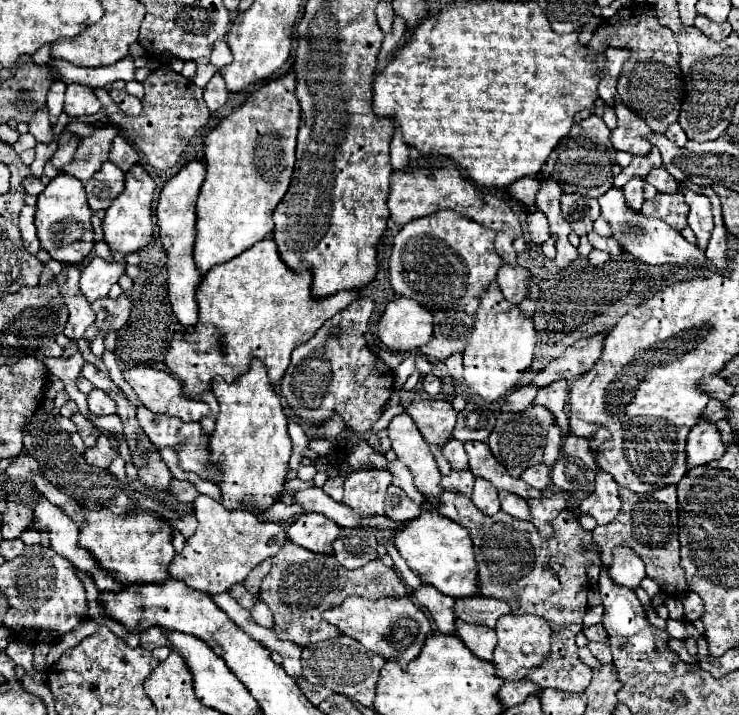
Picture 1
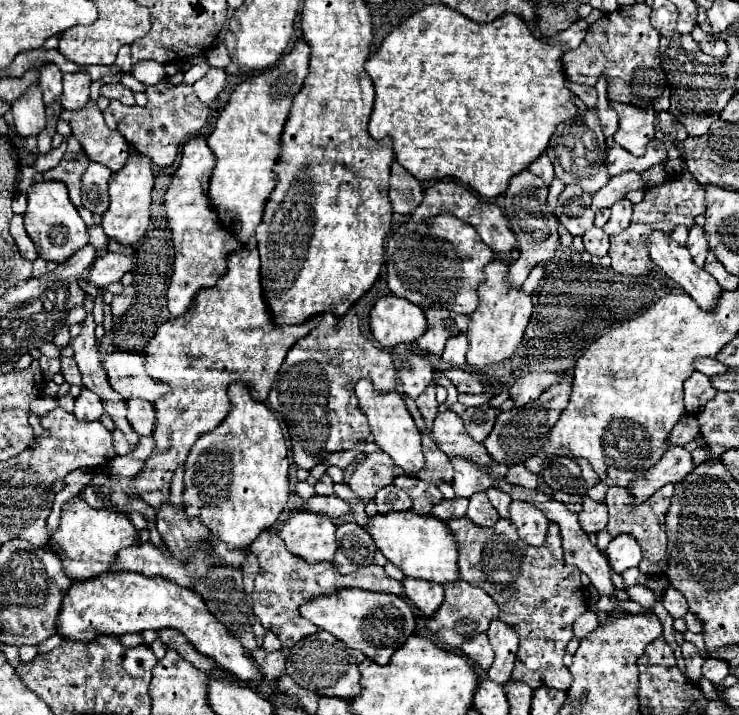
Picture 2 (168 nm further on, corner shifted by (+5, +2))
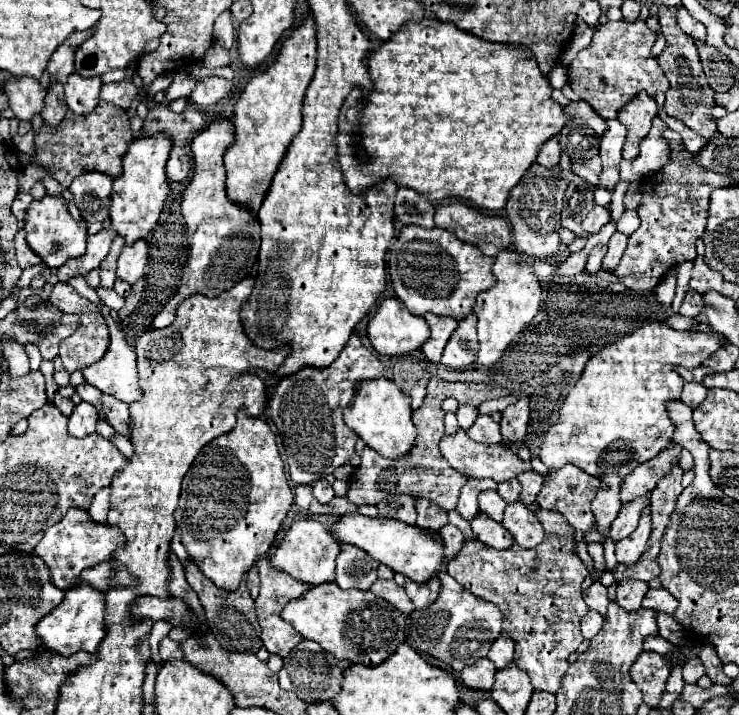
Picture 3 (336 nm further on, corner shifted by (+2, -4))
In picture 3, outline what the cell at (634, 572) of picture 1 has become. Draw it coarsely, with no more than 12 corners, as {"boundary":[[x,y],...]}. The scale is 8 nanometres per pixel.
{"boundary":[[649,509],[637,529],[615,543],[617,561],[635,565],[651,533]]}

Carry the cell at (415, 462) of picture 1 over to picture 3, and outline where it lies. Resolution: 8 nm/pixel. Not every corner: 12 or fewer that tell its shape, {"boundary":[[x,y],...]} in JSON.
{"boundary":[[387,377],[357,385],[343,419],[379,455],[411,455],[409,397]]}

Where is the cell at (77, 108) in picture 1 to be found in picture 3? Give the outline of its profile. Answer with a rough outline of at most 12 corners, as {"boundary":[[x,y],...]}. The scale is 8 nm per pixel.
{"boundary":[[71,73],[65,83],[65,103],[73,113],[95,109],[99,77]]}

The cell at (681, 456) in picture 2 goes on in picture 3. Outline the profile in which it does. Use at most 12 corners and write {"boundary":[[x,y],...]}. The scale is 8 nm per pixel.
{"boundary":[[635,497],[631,505],[623,505],[611,523],[615,541],[627,537],[639,523],[647,497]]}

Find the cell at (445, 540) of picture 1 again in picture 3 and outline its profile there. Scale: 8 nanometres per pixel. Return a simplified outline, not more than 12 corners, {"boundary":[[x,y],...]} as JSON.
{"boundary":[[347,513],[333,527],[415,583],[445,567],[433,533],[395,519]]}

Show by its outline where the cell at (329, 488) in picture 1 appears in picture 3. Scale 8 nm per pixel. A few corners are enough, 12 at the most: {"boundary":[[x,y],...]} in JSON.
{"boundary":[[325,479],[313,485],[319,503],[329,503],[335,497],[331,483]]}

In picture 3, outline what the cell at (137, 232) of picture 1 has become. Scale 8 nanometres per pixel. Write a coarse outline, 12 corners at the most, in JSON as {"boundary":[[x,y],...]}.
{"boundary":[[133,139],[113,179],[111,227],[133,245],[169,195],[171,139]]}

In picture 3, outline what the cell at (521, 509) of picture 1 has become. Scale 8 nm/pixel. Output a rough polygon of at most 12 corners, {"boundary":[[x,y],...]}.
{"boundary":[[483,491],[479,495],[479,509],[503,521],[507,503],[497,491]]}

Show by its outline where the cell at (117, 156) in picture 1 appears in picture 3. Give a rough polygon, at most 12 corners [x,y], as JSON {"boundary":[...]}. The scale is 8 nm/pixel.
{"boundary":[[107,101],[67,111],[35,135],[39,165],[63,187],[87,171],[123,173],[133,133]]}

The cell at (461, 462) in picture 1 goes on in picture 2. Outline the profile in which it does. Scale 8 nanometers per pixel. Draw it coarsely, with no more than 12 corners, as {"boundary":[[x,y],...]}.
{"boundary":[[452,459],[454,493],[470,499],[498,483],[506,465],[472,467],[470,461]]}

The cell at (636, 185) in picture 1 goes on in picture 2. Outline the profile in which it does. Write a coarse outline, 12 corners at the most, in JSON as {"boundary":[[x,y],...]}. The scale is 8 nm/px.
{"boundary":[[616,203],[604,233],[622,233],[630,225],[632,203]]}

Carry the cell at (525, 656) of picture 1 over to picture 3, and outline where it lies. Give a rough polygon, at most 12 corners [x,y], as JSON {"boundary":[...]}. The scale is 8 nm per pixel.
{"boundary":[[497,637],[487,655],[497,669],[513,661],[513,641]]}

